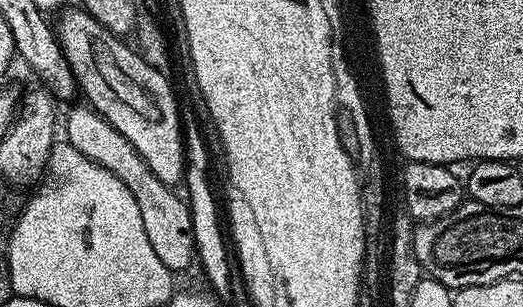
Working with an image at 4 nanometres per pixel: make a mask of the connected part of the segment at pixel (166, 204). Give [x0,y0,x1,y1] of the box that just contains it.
[62,104,195,272]

